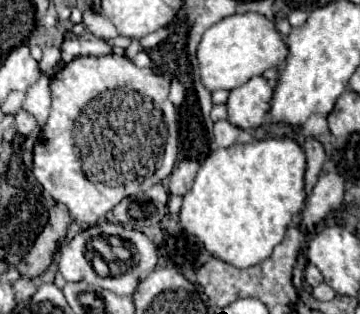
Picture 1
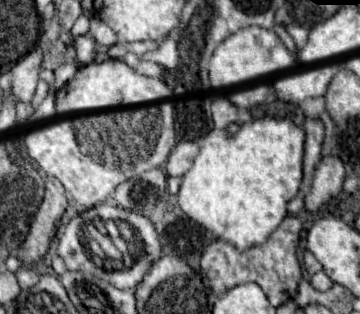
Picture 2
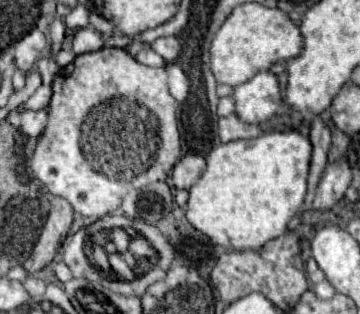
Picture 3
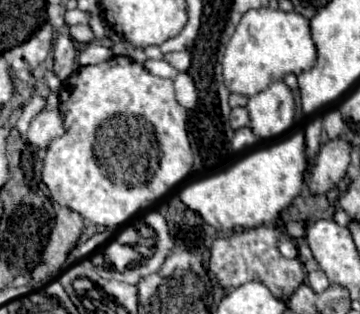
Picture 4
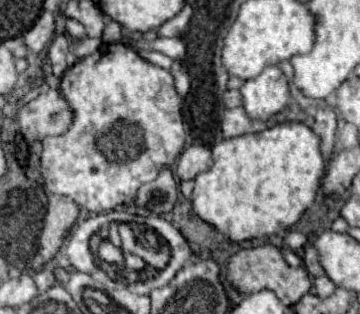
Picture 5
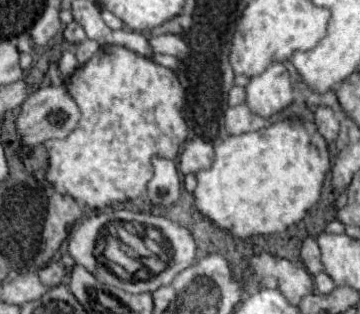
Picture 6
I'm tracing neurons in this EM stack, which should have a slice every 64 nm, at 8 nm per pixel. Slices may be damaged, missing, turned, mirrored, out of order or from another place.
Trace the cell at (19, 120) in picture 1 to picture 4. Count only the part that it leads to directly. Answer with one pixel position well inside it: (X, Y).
(46, 127)

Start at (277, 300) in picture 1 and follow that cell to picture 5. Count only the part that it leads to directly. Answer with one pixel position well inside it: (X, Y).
(260, 268)

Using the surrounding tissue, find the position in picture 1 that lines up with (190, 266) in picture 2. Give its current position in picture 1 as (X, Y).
(193, 278)

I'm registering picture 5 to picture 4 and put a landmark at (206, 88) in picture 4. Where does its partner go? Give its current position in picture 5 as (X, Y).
(199, 77)

